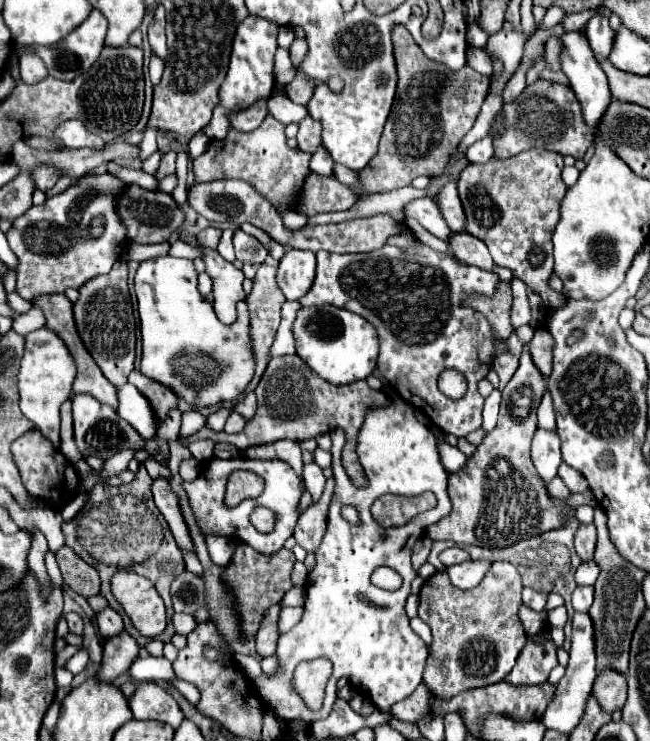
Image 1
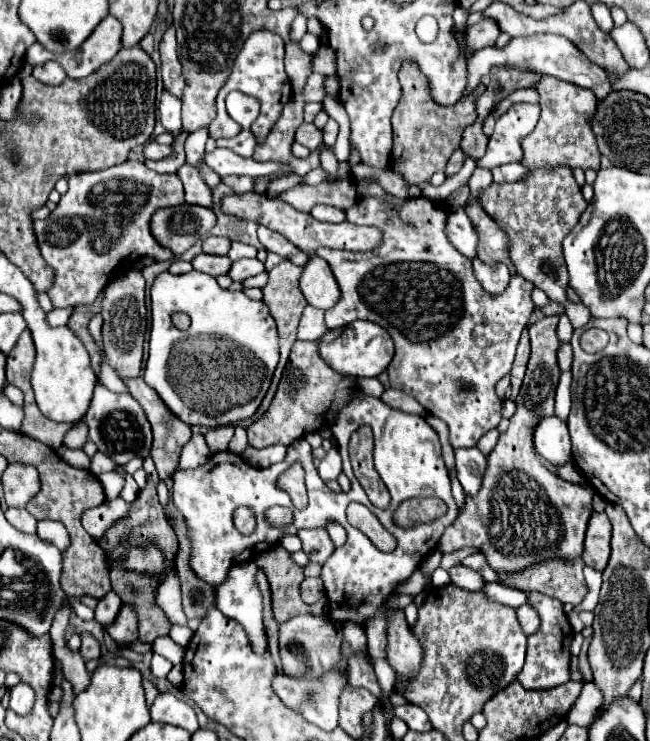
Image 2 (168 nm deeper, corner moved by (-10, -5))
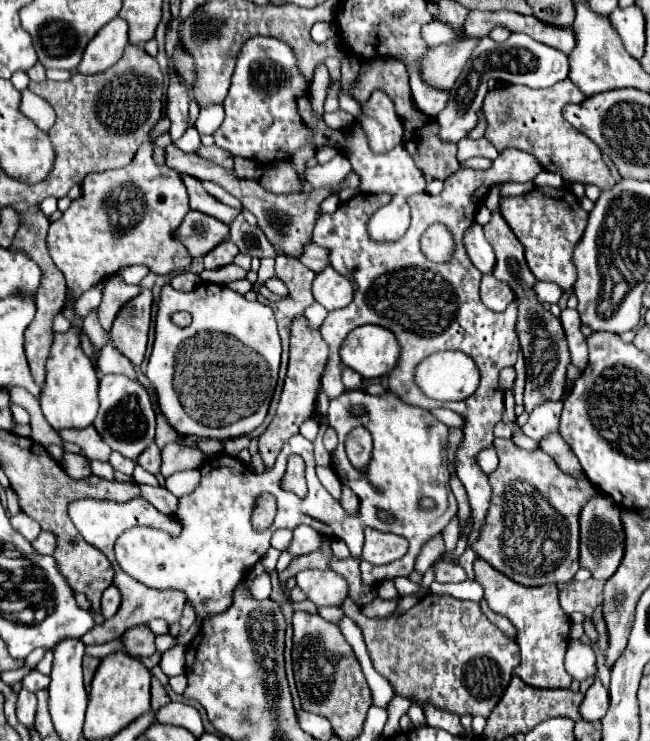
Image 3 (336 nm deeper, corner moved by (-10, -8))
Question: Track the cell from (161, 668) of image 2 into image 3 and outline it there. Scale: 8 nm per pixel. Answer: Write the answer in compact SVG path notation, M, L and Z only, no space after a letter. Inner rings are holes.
M173 647L171 651L165 651L161 655L159 667L167 677L183 675L185 673L185 647Z

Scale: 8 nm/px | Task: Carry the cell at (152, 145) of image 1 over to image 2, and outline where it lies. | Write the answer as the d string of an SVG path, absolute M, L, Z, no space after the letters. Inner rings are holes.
M163 92L159 102L159 118L167 132L179 132L181 126L181 102L177 98L169 96L169 92Z

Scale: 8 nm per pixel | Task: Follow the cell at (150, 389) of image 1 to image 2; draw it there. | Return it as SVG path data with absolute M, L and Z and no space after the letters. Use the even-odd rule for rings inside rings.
M141 376L137 378L131 378L131 380L123 380L123 384L129 388L129 394L143 406L149 422L151 422L151 428L153 428L153 448L151 448L151 458L155 460L155 466L157 466L157 472L159 472L159 478L161 480L167 480L171 478L171 472L175 472L177 468L177 462L179 462L179 454L181 454L181 448L191 440L191 426L185 424L185 422L179 422L177 416L171 416L169 408L163 404L163 400L157 396L157 392L145 384L145 380Z

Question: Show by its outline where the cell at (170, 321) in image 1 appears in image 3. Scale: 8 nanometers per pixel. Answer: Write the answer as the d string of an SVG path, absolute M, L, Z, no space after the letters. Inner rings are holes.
M201 283L187 293L175 291L171 285L163 285L155 319L155 343L145 375L157 391L161 411L179 433L195 435L199 439L225 441L257 429L267 415L269 401L277 385L279 361L281 339L269 305L247 301L241 293L221 285ZM175 311L189 311L193 315L191 325L179 329L171 321L171 315Z

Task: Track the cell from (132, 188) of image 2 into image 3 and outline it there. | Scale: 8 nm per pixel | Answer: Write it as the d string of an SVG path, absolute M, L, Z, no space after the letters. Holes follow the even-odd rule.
M143 143L135 159L123 169L111 169L101 173L89 173L81 181L81 197L71 201L69 209L59 221L49 225L47 249L55 265L63 271L71 299L79 299L81 293L89 291L93 285L113 277L117 271L129 265L147 265L153 273L177 273L191 263L185 247L173 237L175 227L183 221L189 211L189 199L181 175L167 165L159 167L153 161L153 143Z

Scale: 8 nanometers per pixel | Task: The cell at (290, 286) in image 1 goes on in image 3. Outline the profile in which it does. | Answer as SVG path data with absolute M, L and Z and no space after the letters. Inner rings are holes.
M333 267L323 269L317 273L313 281L313 297L317 303L321 303L327 311L341 309L353 299L353 285L349 279L343 279Z

